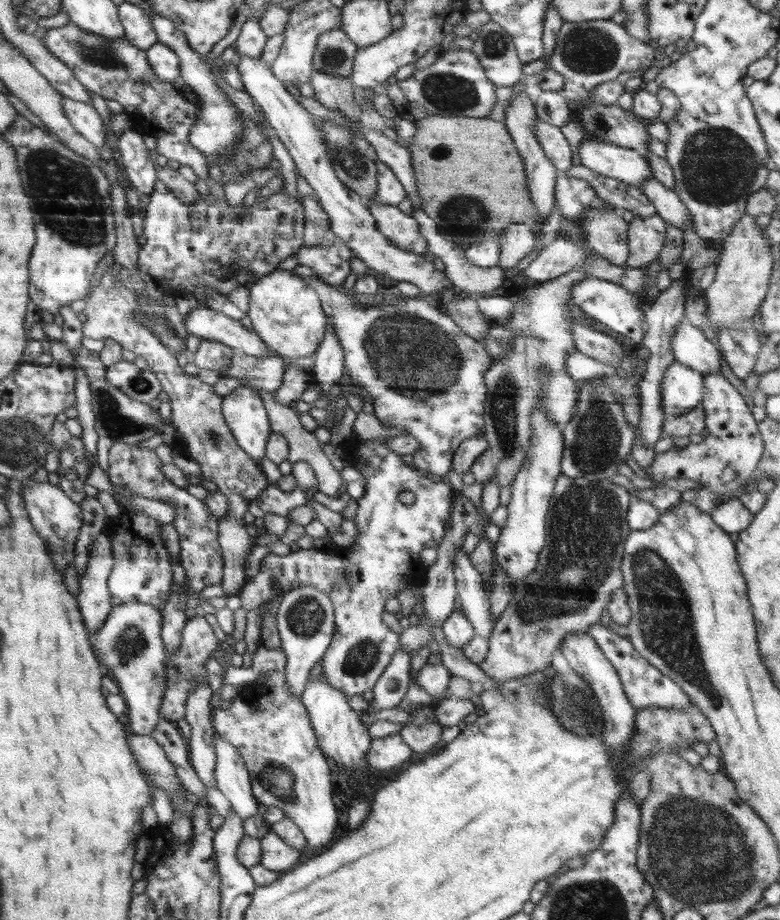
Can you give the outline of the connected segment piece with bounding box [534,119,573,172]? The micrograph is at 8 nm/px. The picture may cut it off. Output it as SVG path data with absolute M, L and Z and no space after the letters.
M538 119L534 123L534 133L540 148L560 172L572 167L572 150L559 126Z

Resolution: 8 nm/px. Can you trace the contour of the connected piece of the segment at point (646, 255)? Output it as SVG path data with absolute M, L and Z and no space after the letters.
M656 215L638 218L627 229L628 257L625 263L630 268L647 268L658 259L665 242L665 221Z

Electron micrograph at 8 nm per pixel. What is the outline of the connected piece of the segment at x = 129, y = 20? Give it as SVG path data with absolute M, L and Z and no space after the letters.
M124 2L120 7L121 22L125 25L126 39L140 49L149 50L157 42L156 32L146 12L132 2Z

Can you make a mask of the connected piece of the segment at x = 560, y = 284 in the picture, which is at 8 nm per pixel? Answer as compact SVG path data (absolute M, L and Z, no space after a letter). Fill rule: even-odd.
M572 270L562 277L518 291L520 300L516 302L516 310L504 322L504 326L517 332L512 353L494 360L490 369L484 373L484 438L488 441L488 448L471 466L476 482L483 486L489 480L497 480L500 489L513 484L528 453L532 437L530 413L534 407L548 409L548 417L558 426L568 423L575 412L578 383L566 372L566 355L576 352L569 334L573 318L568 302L572 285L586 278L588 276L585 273ZM521 332L527 334L521 336ZM546 371L548 382L544 384L542 375L546 375Z

